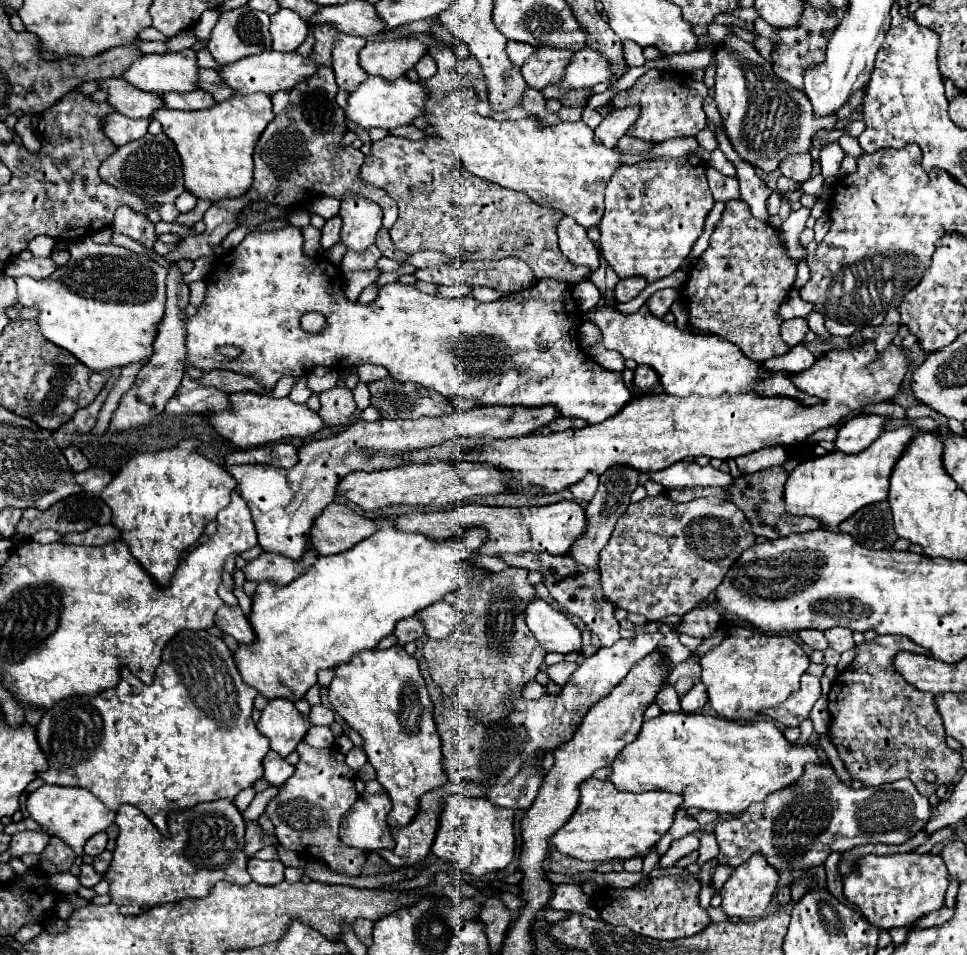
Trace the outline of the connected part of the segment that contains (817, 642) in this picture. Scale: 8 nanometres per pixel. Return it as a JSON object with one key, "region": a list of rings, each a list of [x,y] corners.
{"region":[[[800,630],[798,636],[812,650],[826,650],[828,648],[828,640],[826,640],[824,632],[820,632],[820,630]]]}

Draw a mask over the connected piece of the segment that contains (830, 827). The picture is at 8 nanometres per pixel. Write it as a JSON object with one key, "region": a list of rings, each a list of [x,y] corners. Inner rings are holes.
{"region":[[[808,764],[804,776],[792,788],[774,792],[740,816],[714,824],[714,836],[720,846],[718,864],[736,868],[760,852],[778,872],[812,870],[822,866],[832,852],[844,854],[862,844],[904,844],[924,828],[930,816],[928,798],[920,796],[910,780],[854,790],[838,778],[830,764]]]}

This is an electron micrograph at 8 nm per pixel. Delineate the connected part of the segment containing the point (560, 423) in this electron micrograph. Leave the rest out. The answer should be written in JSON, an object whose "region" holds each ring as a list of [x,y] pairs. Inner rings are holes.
{"region":[[[560,416],[560,418],[556,418],[552,424],[548,424],[548,428],[554,430],[554,432],[570,430],[570,428],[582,428],[582,426],[586,426],[584,420],[580,420],[580,418],[564,418],[564,416]]]}

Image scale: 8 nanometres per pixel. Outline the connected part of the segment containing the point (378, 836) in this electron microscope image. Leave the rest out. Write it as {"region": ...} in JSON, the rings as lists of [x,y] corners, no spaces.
{"region":[[[386,794],[360,798],[344,816],[344,822],[340,826],[340,840],[346,846],[360,848],[364,852],[394,848],[394,840],[386,822],[390,810],[392,804]]]}

